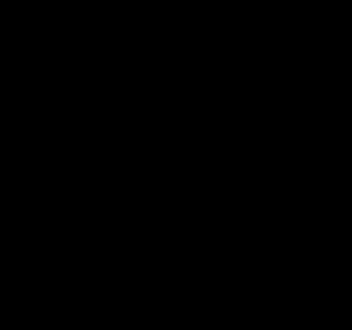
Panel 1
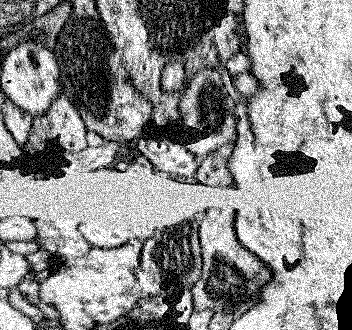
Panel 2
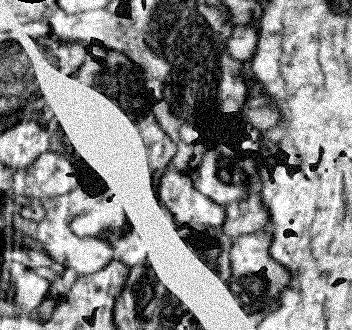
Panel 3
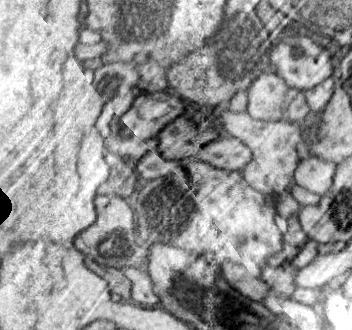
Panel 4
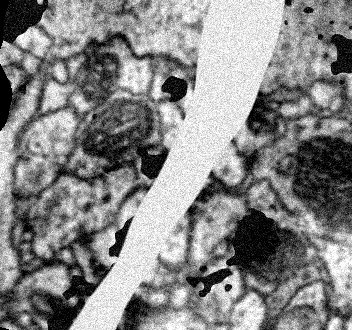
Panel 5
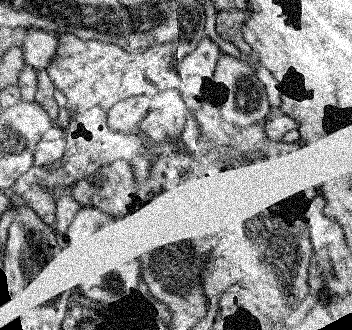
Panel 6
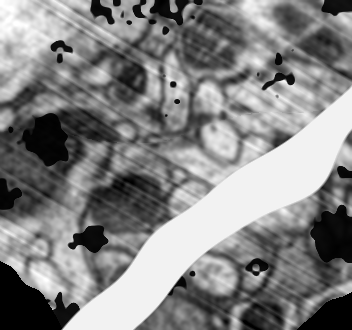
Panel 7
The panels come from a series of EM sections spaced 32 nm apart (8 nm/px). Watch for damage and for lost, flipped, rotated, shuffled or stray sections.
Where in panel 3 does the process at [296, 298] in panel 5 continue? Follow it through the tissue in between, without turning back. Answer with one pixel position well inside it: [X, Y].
[69, 55]

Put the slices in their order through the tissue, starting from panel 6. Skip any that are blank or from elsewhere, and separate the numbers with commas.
6, 4, 2, 7, 3, 5

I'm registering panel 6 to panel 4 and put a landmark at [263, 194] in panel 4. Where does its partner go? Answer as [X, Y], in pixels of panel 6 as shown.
[81, 108]

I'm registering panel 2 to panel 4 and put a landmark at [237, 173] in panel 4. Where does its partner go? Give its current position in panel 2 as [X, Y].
[97, 249]

